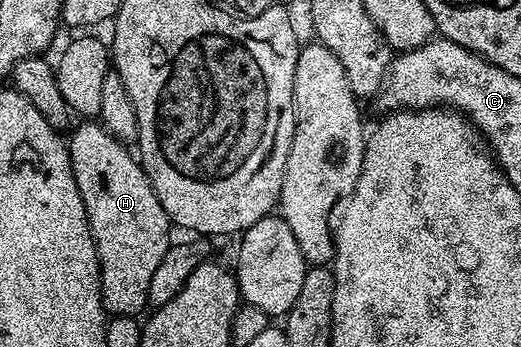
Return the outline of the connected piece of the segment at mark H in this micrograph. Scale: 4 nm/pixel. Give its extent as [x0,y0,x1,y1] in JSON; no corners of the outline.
[68,123,172,317]

